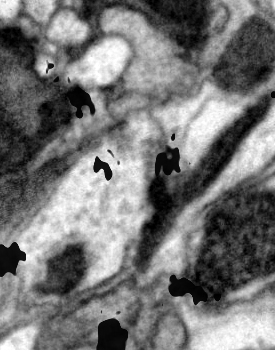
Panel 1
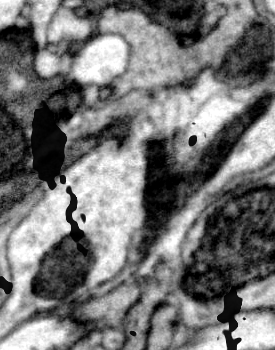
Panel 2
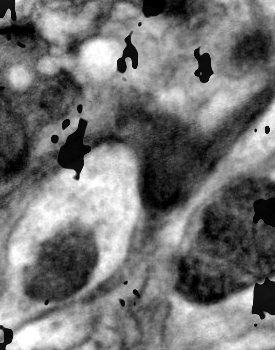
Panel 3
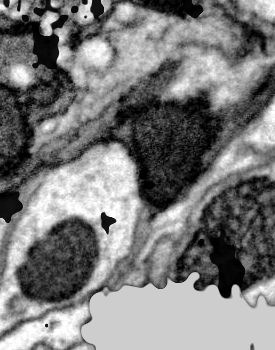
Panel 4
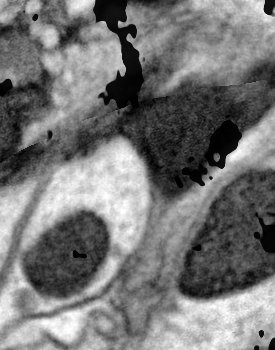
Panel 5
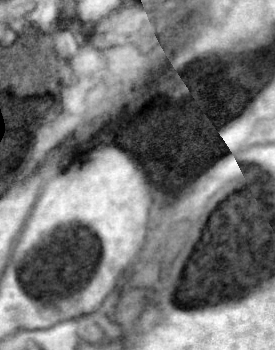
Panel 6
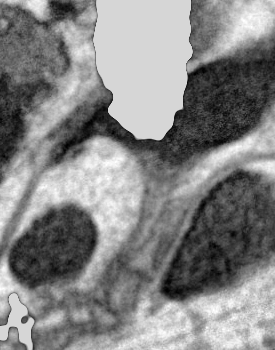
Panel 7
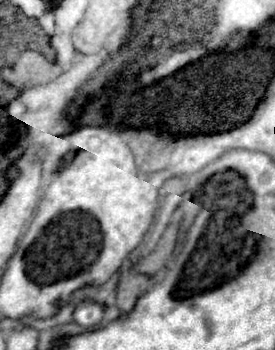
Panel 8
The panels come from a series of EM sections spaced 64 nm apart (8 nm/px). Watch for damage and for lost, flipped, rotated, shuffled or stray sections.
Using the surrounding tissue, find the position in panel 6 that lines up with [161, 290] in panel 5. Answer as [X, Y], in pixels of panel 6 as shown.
[156, 305]

